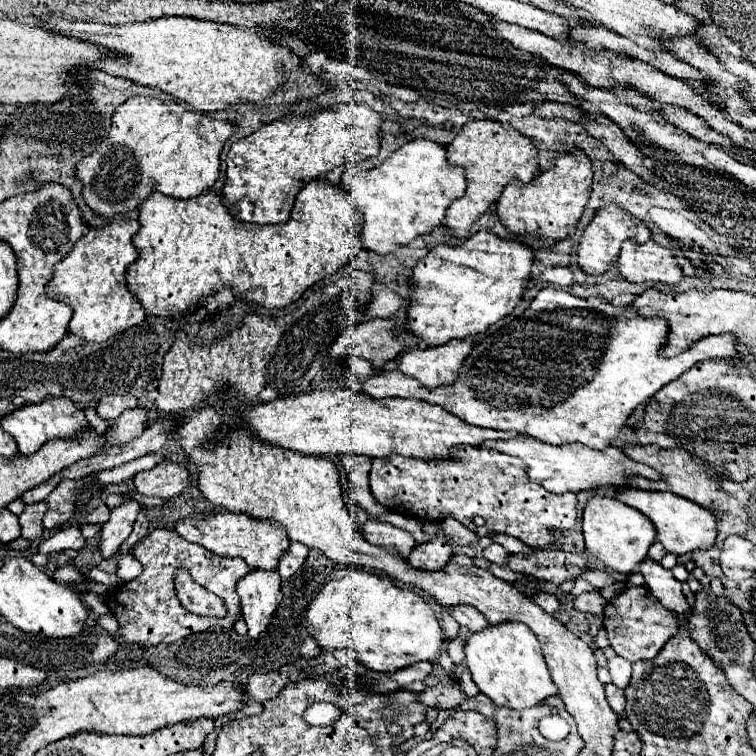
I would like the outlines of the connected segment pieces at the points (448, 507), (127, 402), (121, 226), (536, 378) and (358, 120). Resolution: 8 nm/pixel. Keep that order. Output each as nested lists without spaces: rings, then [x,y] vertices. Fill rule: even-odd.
[[[459,447],[453,459],[407,459],[389,455],[372,460],[369,486],[383,507],[397,509],[405,505],[405,515],[419,521],[457,519],[479,537],[505,533],[529,547],[547,547],[555,543],[555,531],[577,525],[575,493],[555,495],[529,481],[527,465],[519,457],[485,447]]]
[[[107,395],[105,399],[99,401],[99,407],[97,407],[97,413],[103,417],[103,419],[117,419],[123,411],[127,409],[135,409],[137,407],[137,399],[131,397],[131,395]]]
[[[113,221],[101,229],[89,229],[89,233],[75,243],[73,251],[55,265],[55,275],[45,287],[45,293],[47,297],[63,301],[73,309],[69,333],[85,341],[103,343],[145,319],[143,307],[129,293],[125,283],[125,269],[137,259],[137,249],[131,243],[137,231],[137,221]]]
[[[543,287],[531,301],[529,309],[521,317],[509,321],[503,329],[487,335],[473,347],[473,353],[465,359],[459,379],[449,387],[427,389],[417,379],[403,375],[401,371],[371,371],[371,363],[351,357],[343,361],[345,370],[341,374],[346,387],[361,389],[373,399],[385,397],[415,397],[427,403],[441,405],[449,413],[461,417],[469,425],[487,429],[513,429],[523,435],[535,437],[549,445],[583,443],[591,449],[605,449],[613,445],[619,431],[623,429],[631,411],[647,403],[661,387],[675,381],[687,369],[707,359],[729,359],[735,355],[733,335],[705,337],[689,351],[683,351],[671,359],[661,357],[659,349],[667,341],[667,321],[653,317],[643,319],[627,307],[615,307],[603,299],[589,297],[579,299],[571,293],[555,287]]]
[[[343,105],[339,109],[319,109],[311,117],[287,115],[269,125],[263,125],[249,137],[233,143],[227,153],[225,185],[221,191],[221,199],[225,207],[231,211],[233,217],[247,221],[247,223],[259,223],[259,225],[285,223],[289,219],[297,193],[305,187],[307,181],[321,179],[331,169],[343,163],[359,163],[359,161],[379,155],[379,143],[381,143],[379,125],[381,123],[383,119],[379,117],[379,113],[375,113],[367,105]]]

